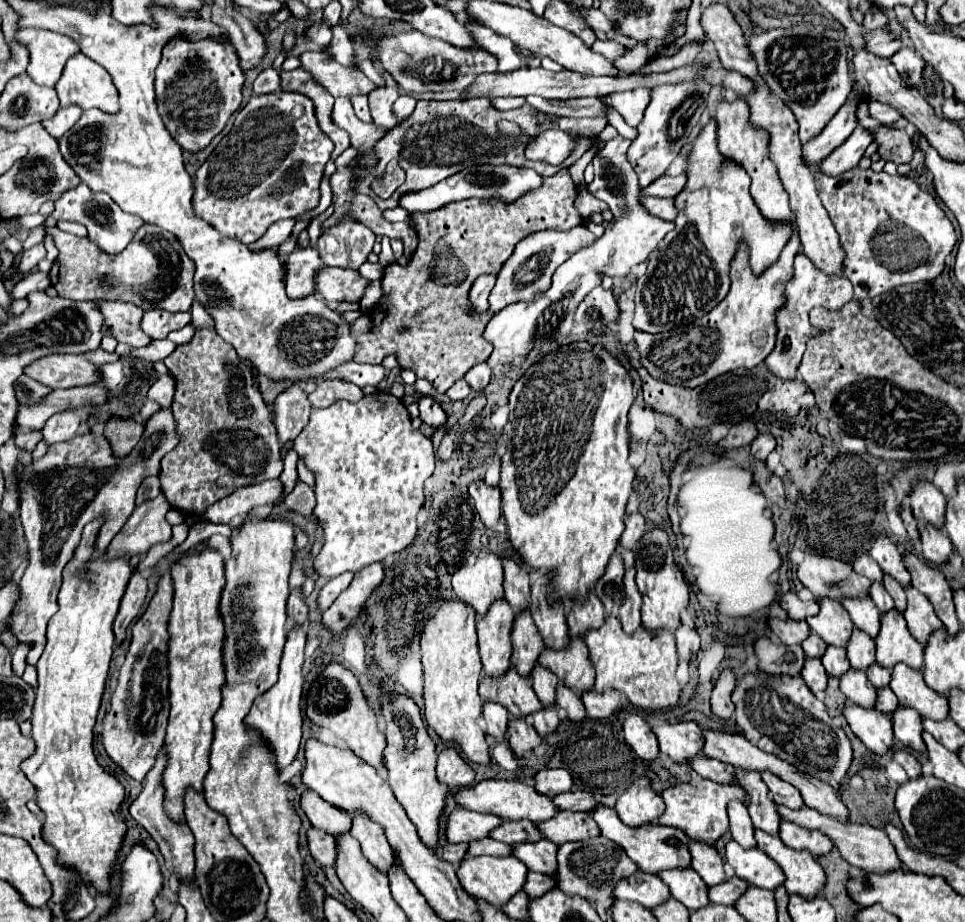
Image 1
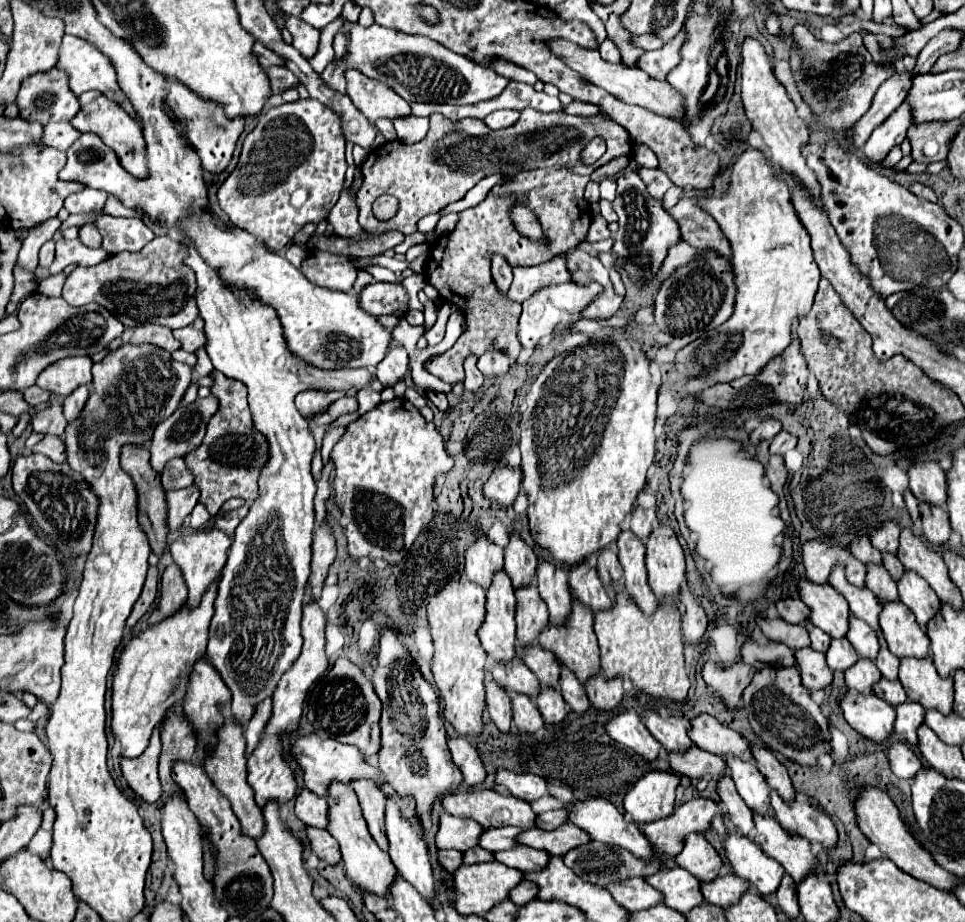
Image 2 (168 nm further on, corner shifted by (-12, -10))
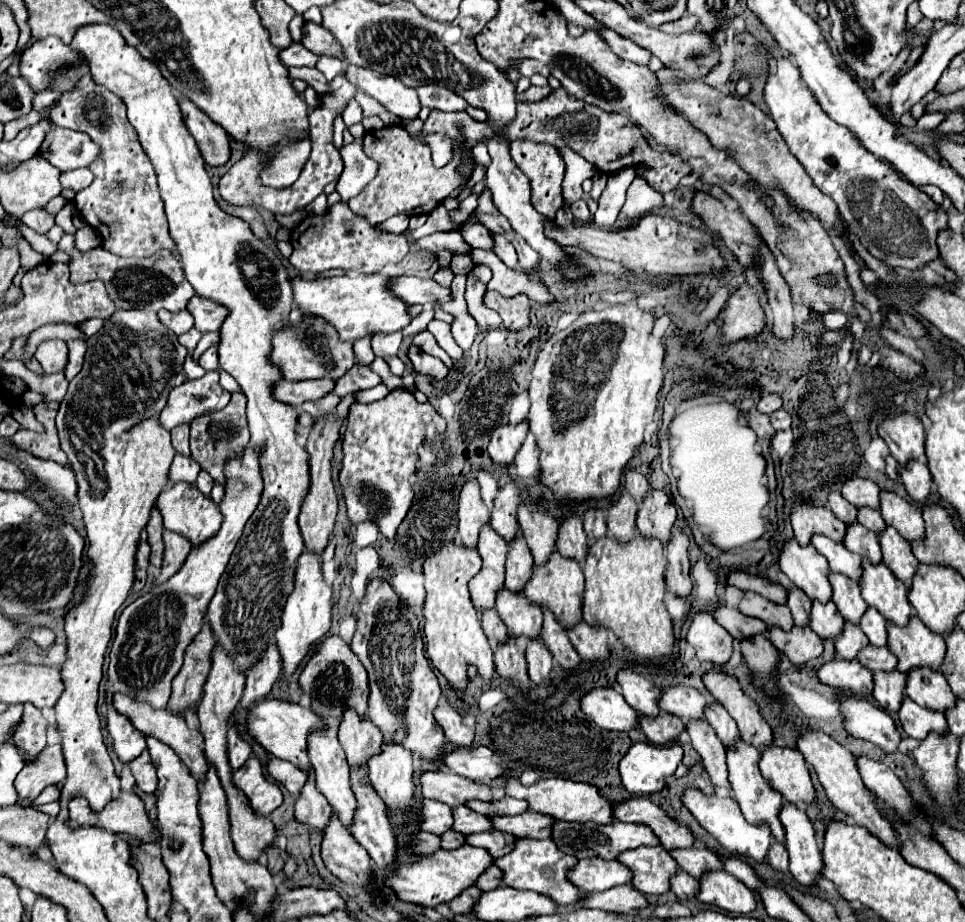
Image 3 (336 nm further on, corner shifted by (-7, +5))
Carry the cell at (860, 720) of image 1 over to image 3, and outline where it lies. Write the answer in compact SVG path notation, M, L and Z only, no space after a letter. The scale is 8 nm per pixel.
M834 658L818 670L818 678L822 684L834 686L844 692L852 692L854 696L870 696L870 692L874 690L872 672L862 668L858 660L848 662Z

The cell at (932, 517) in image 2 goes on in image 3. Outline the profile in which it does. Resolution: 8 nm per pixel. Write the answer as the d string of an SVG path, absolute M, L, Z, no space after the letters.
M910 460L910 464L900 466L900 476L906 486L906 492L914 502L924 504L932 492L932 476L924 460Z

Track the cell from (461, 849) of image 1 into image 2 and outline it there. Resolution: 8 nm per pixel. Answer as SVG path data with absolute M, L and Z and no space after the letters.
M439 851L437 861L447 873L453 873L461 865L461 851Z

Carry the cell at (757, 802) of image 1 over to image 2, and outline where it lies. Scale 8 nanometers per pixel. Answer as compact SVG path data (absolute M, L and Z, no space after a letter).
M725 755L723 761L727 763L727 767L731 771L731 777L737 785L737 793L749 805L749 809L763 813L763 815L773 813L771 805L767 803L769 787L765 783L763 775L757 771L757 767L753 767L755 763L745 763L733 755Z

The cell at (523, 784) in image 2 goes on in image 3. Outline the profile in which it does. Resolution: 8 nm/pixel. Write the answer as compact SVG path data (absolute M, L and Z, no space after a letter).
M486 746L478 748L458 748L452 754L446 754L442 762L456 774L466 776L474 782L488 784L490 780L496 780L504 776L506 768L502 764L494 762L496 752L492 752Z

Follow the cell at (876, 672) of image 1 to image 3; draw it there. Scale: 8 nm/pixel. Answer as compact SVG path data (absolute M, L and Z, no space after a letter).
M870 608L868 614L864 614L864 620L860 622L860 628L864 630L870 644L874 644L874 646L886 646L888 644L886 626L888 626L888 622L874 608Z

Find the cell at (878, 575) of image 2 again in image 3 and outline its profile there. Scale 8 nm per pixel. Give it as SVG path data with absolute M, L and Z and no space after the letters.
M852 524L852 528L846 530L844 546L862 558L868 558L872 564L882 562L882 550L880 550L878 536L874 532L868 532L862 524Z

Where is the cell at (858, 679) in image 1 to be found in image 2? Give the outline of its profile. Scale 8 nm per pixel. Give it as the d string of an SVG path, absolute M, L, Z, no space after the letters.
M857 659L849 671L845 671L845 681L851 691L871 691L873 685L881 679L877 665L871 659Z

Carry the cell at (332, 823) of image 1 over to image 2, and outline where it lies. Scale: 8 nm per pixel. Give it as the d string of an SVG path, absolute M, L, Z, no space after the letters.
M303 787L295 801L295 815L305 825L325 829L327 827L327 799L313 795L307 787Z

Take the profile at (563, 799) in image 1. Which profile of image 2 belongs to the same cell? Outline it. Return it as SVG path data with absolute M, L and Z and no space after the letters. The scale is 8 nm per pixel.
M553 809L547 813L537 815L537 829L555 829L567 821L567 815L563 815L563 809Z

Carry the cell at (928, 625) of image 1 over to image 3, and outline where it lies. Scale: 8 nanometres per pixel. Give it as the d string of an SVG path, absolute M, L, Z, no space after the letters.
M886 528L884 536L880 536L880 548L884 556L882 562L892 570L898 580L906 584L906 588L912 588L912 580L920 562L912 554L910 544L894 528Z

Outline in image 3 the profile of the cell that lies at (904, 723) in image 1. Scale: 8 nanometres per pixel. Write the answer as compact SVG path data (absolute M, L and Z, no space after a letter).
M874 672L874 698L886 712L898 712L906 694L906 676L894 672Z

